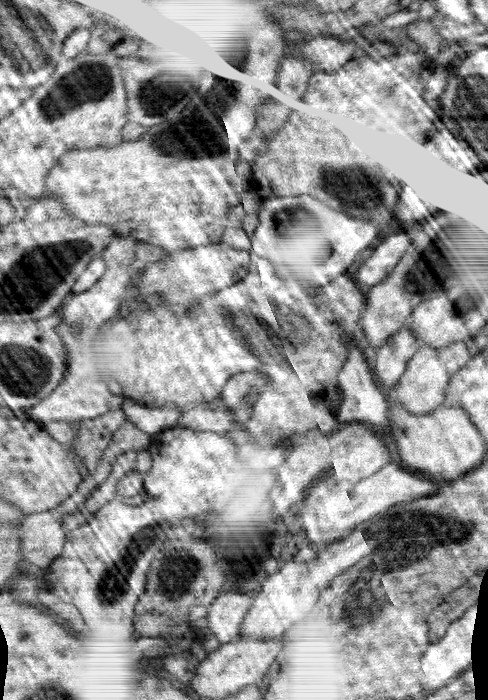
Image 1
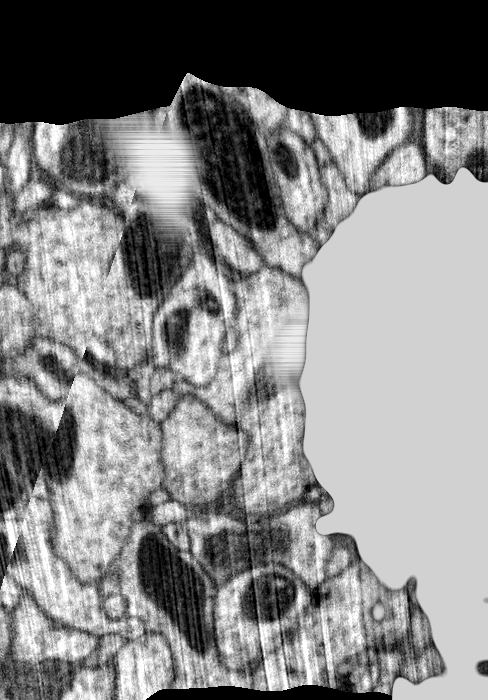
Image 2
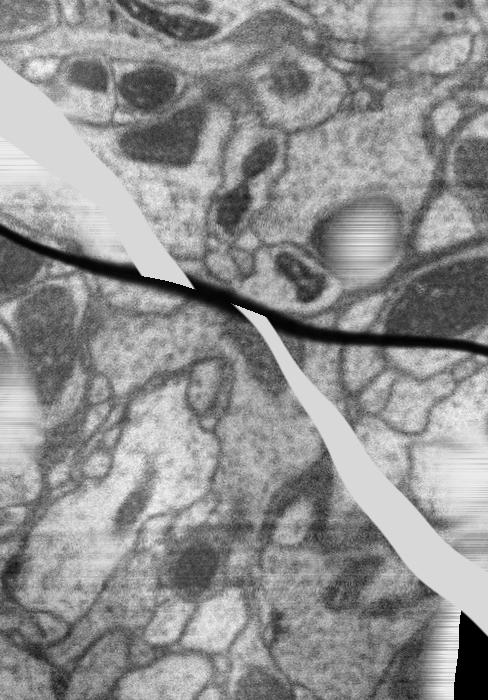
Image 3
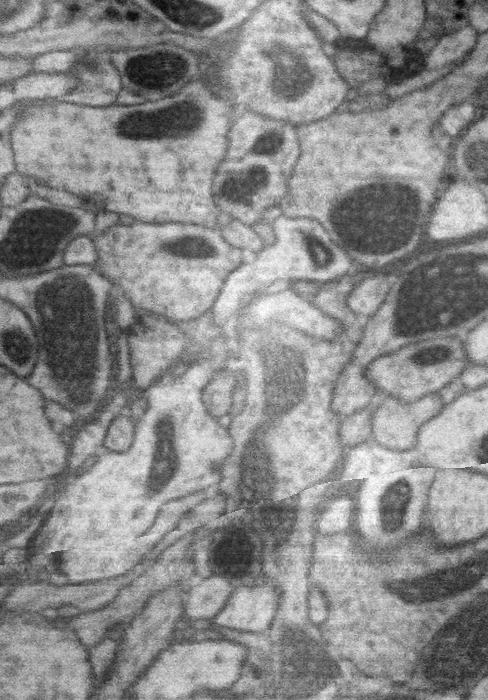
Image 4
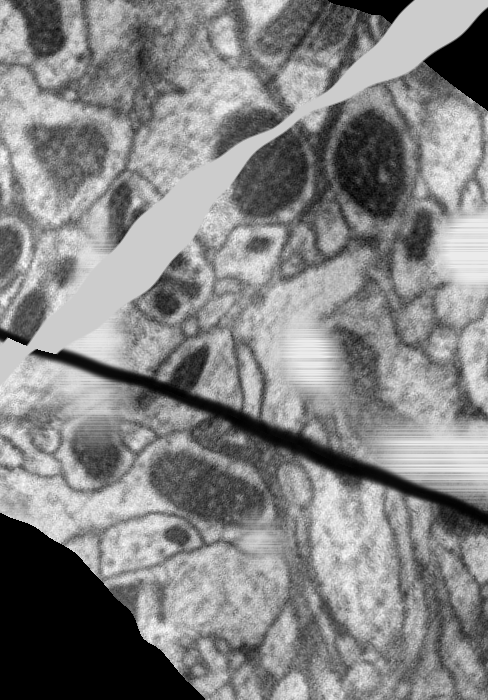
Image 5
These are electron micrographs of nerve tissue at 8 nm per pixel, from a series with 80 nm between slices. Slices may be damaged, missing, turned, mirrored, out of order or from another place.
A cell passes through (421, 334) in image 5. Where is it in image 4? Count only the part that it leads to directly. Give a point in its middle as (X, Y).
(458, 288)

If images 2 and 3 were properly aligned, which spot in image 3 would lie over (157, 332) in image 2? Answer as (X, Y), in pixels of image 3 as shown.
(276, 249)

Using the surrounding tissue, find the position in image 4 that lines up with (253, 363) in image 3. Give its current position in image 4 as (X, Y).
(264, 367)

